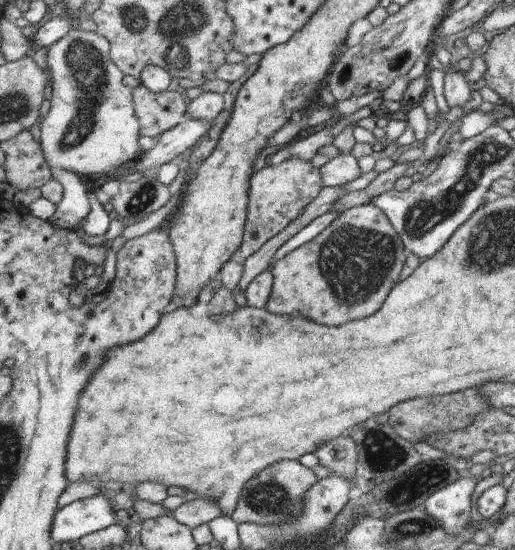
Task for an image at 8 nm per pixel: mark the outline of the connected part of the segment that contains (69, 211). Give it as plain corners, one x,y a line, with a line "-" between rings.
49,167
51,172
57,172
56,181
62,185
62,198
48,220
64,230
73,230
73,227
81,219
85,219
89,213
89,202
85,188
81,184
79,176
71,170

